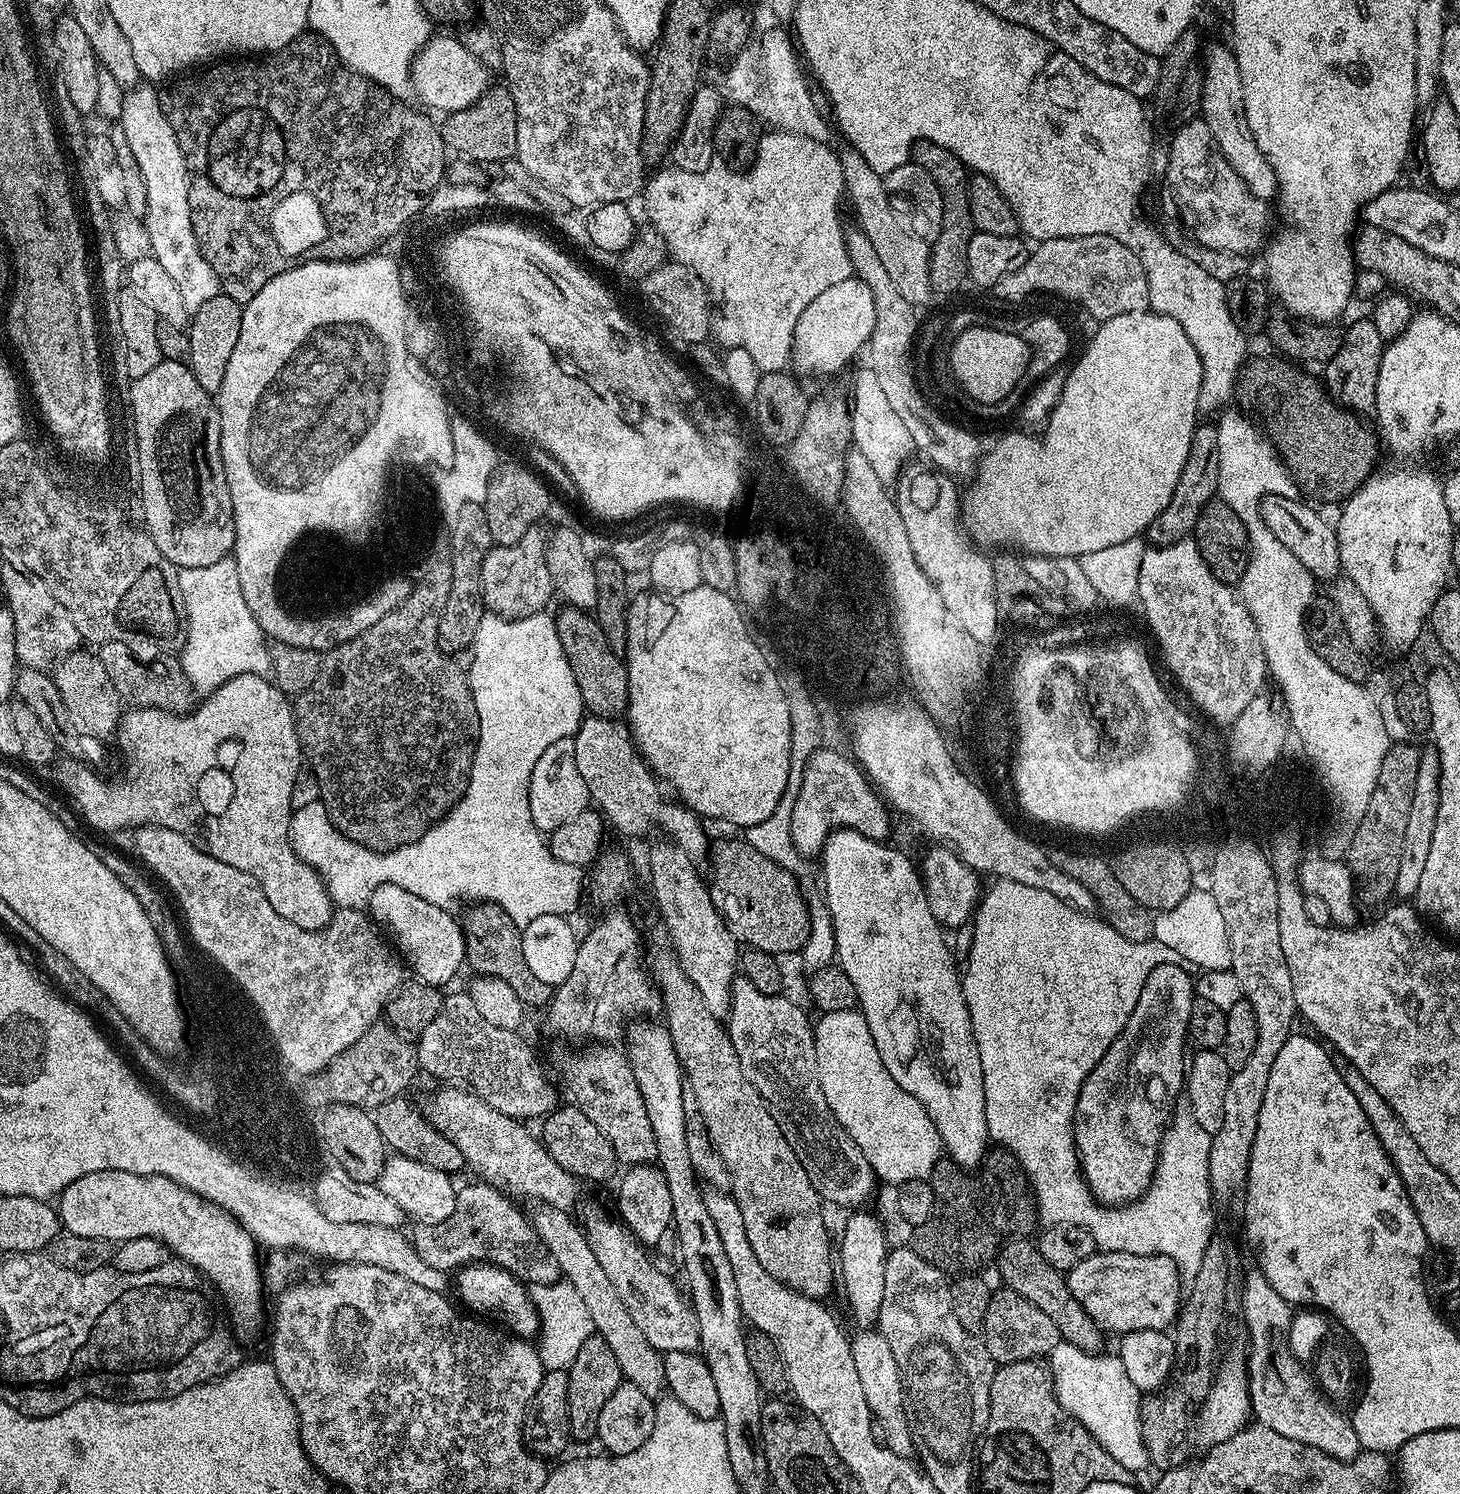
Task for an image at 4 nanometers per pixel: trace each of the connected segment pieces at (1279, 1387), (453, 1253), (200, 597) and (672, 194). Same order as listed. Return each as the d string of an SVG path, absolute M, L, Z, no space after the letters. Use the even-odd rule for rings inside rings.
M1252 1270L1252 1273L1244 1280L1244 1293L1240 1296L1240 1308L1244 1311L1244 1324L1248 1327L1249 1338L1252 1339L1252 1353L1247 1353L1246 1363L1249 1375L1248 1389L1252 1399L1252 1416L1255 1423L1265 1424L1275 1433L1293 1439L1294 1442L1302 1443L1303 1440L1308 1440L1306 1446L1316 1447L1322 1451L1324 1436L1328 1436L1328 1404L1324 1404L1324 1400L1320 1400L1320 1396L1316 1396L1316 1388L1312 1388L1312 1384L1287 1384L1282 1379L1282 1373L1276 1361L1278 1353L1290 1346L1288 1331L1292 1328L1293 1305L1289 1304L1286 1298L1282 1298L1282 1294L1278 1294L1278 1290L1274 1290L1274 1286L1268 1284L1268 1280L1263 1274L1258 1270Z
M475 1182L456 1194L454 1214L446 1222L416 1224L410 1239L422 1259L434 1270L451 1273L470 1264L487 1262L505 1268L525 1285L552 1284L561 1279L558 1262L537 1235L533 1221L522 1216L513 1201L491 1184Z
M225 558L210 566L179 569L178 590L182 590L186 617L184 647L179 653L178 664L184 669L186 678L194 685L197 693L213 692L216 688L221 688L231 676L254 674L255 676L267 677L271 673L272 659L268 653L270 644L264 631L250 614L246 600L242 598L242 588L238 586L238 570L235 559Z
M772 130L761 135L756 163L751 165L750 170L724 170L728 172L715 172L715 167L709 166L698 172L687 172L683 166L676 168L664 168L656 177L649 179L646 184L646 191L643 193L644 204L648 207L647 223L662 234L662 238L668 243L668 250L671 259L677 264L685 264L690 270L694 270L704 280L710 293L711 299L720 307L720 317L714 320L714 336L724 343L725 349L740 348L750 346L750 350L758 358L758 366L761 373L765 372L783 372L789 367L792 359L792 335L796 329L798 318L826 290L829 286L834 286L834 282L853 279L854 273L852 263L848 257L848 248L844 245L845 229L840 228L840 196L845 195L844 179L842 178L842 166L840 157L835 151L831 152L831 147L822 142L814 142L805 136L799 136L793 132L782 132ZM758 248L766 248L772 254L772 262L762 262L762 252Z

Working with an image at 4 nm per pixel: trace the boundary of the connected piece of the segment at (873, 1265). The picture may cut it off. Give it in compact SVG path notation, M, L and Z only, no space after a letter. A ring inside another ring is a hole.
M832 1208L824 1209L823 1225L838 1243L838 1276L844 1279L844 1292L852 1307L852 1316L860 1324L875 1325L882 1306L883 1286L889 1249L884 1248L884 1232L879 1222L863 1212L846 1213ZM844 1240L856 1240L856 1244L839 1244Z

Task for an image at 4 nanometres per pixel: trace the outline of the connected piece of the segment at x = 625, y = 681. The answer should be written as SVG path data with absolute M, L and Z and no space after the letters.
M565 605L555 617L559 642L570 664L570 670L580 687L584 707L596 718L620 718L630 708L630 668L622 661L621 653L610 650L602 626L598 626L591 611Z

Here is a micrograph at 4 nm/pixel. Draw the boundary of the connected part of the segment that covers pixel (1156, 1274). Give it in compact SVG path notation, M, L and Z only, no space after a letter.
M1097 1250L1092 1256L1078 1261L1076 1266L1066 1272L1068 1295L1073 1296L1084 1307L1086 1314L1090 1314L1090 1318L1094 1318L1094 1322L1105 1333L1141 1332L1147 1328L1162 1332L1173 1327L1182 1303L1182 1291L1180 1292L1182 1273L1177 1261L1177 1257L1162 1254L1143 1256Z

